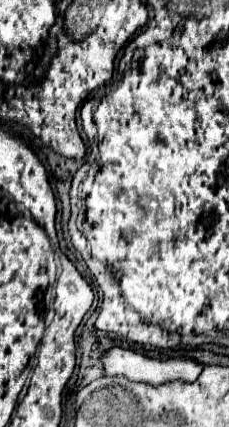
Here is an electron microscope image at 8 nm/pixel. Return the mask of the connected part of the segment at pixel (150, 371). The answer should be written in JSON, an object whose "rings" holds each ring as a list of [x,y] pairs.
{"rings":[[[114,347],[102,357],[102,369],[106,375],[126,375],[130,381],[160,385],[174,379],[196,381],[202,371],[202,365],[190,359],[158,361],[130,349]]]}

